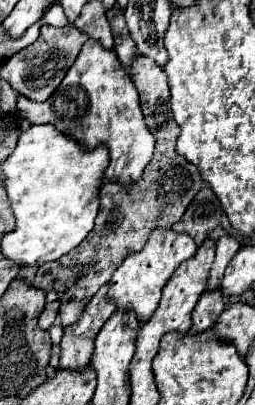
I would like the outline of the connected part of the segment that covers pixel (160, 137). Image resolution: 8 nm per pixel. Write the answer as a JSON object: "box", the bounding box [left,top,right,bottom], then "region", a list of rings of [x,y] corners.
{"box":[33,54,203,326],"region":[[[137,54],[131,64],[131,78],[141,96],[141,110],[147,128],[155,136],[155,152],[143,176],[129,188],[117,182],[103,184],[101,208],[91,234],[75,250],[71,250],[67,258],[59,258],[59,262],[49,262],[37,270],[33,286],[55,290],[59,294],[59,318],[63,326],[69,326],[79,318],[91,296],[111,280],[111,274],[117,270],[119,262],[123,262],[127,254],[139,252],[155,228],[171,228],[175,222],[179,222],[203,184],[199,168],[175,152],[179,126],[171,114],[171,94],[163,68],[159,68],[151,58]]]}

